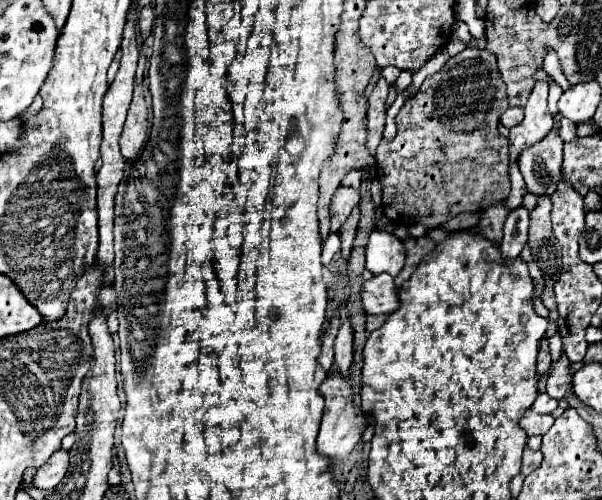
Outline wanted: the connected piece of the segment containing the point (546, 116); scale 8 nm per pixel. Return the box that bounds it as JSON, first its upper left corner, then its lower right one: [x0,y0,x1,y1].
[509,80,553,160]

